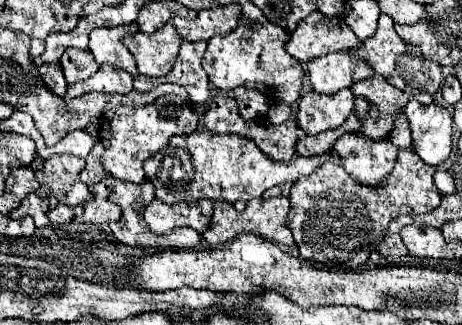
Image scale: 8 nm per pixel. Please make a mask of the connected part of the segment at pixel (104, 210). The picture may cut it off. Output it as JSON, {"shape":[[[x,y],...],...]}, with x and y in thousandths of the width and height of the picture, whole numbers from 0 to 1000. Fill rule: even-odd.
{"shape":[[[225,554],[203,566],[197,578],[201,588],[201,612],[180,625],[180,662],[177,668],[162,668],[160,680],[171,686],[188,686],[197,680],[197,689],[221,689],[255,680],[264,665],[264,646],[255,631],[249,631],[232,606],[240,578],[229,566]]]}

